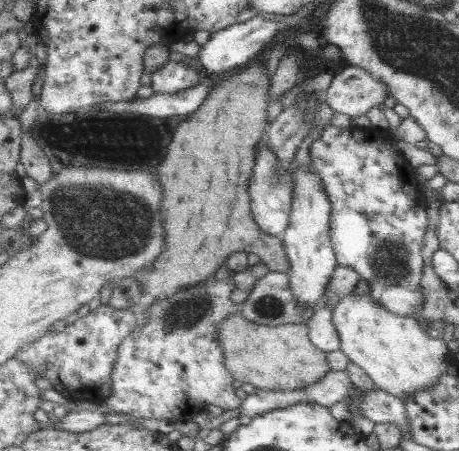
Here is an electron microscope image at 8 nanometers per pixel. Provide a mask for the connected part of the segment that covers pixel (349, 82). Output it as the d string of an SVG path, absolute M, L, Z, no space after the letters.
M350 65L335 76L323 100L340 116L356 118L382 105L388 93L390 90L379 79Z

